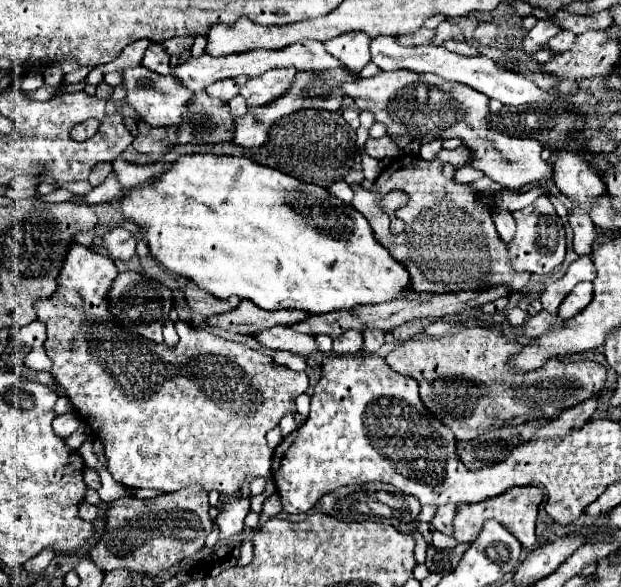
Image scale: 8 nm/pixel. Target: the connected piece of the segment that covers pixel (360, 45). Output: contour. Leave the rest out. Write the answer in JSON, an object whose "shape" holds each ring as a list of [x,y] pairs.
{"shape":[[[351,31],[331,41],[325,41],[325,47],[331,55],[335,55],[341,61],[341,65],[349,67],[353,73],[359,73],[371,61],[369,43],[371,39],[365,33]]]}

